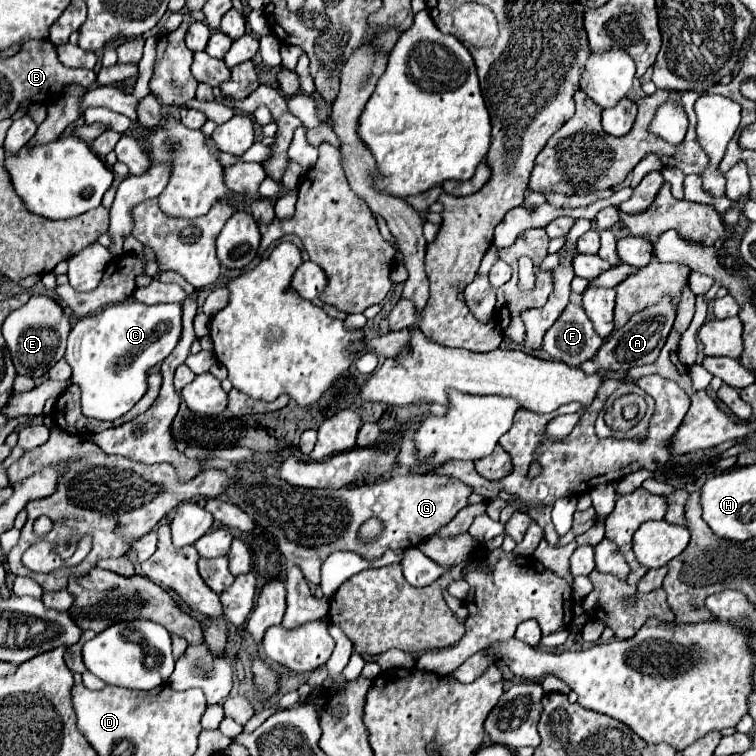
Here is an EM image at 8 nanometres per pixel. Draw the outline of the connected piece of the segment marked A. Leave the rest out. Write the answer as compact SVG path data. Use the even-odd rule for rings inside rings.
M663 296L661 304L655 304L651 308L641 310L639 314L631 316L631 320L623 328L611 332L609 340L601 346L599 356L595 360L583 362L579 368L585 374L595 374L599 368L627 372L633 366L651 364L659 356L659 352L661 352L661 348L663 348L663 344L665 344L665 340L673 328L673 322L675 322L675 306L671 304L671 296Z

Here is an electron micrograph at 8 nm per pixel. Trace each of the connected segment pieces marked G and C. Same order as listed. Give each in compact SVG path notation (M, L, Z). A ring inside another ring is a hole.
M239 472L239 476L243 476L243 484L235 484L235 488L227 488L227 500L235 502L235 506L243 508L243 512L253 516L253 520L259 526L269 530L275 536L285 560L289 564L299 566L303 576L313 584L319 584L319 568L331 552L353 550L371 562L381 558L381 554L387 550L397 550L397 548L405 550L409 546L417 546L423 538L429 538L437 534L439 528L447 526L461 508L469 506L469 496L473 494L471 488L467 488L467 484L455 480L453 476L443 476L443 474L429 474L429 476L393 474L389 480L363 484L359 488L343 488L343 490L297 488L277 476L261 476L255 472ZM369 518L379 518L383 522L383 532L378 538L365 543L359 540L359 528Z
M119 302L111 304L99 314L91 314L81 318L67 342L65 360L71 366L71 382L81 388L81 410L85 416L95 420L115 420L129 412L147 392L147 370L153 368L157 362L163 362L173 348L177 346L181 336L181 304L157 304L147 306L141 302Z

